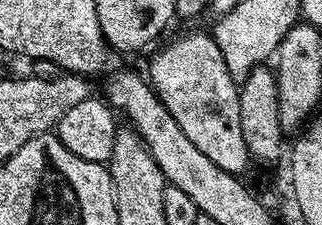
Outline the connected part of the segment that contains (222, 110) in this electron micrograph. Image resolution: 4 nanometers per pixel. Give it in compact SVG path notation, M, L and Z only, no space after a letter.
M209 31L186 32L164 45L150 60L148 83L168 114L176 118L176 126L188 134L188 142L216 162L220 170L242 174L252 164L244 134L240 134L239 85L228 74L224 54Z

